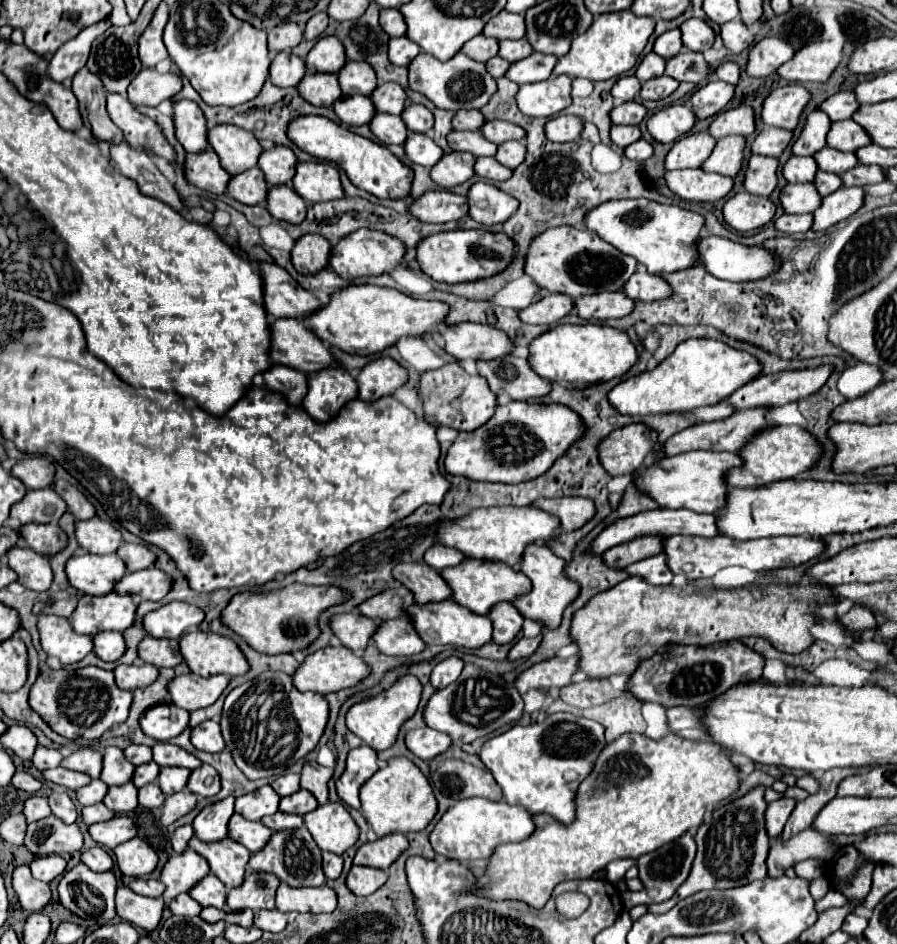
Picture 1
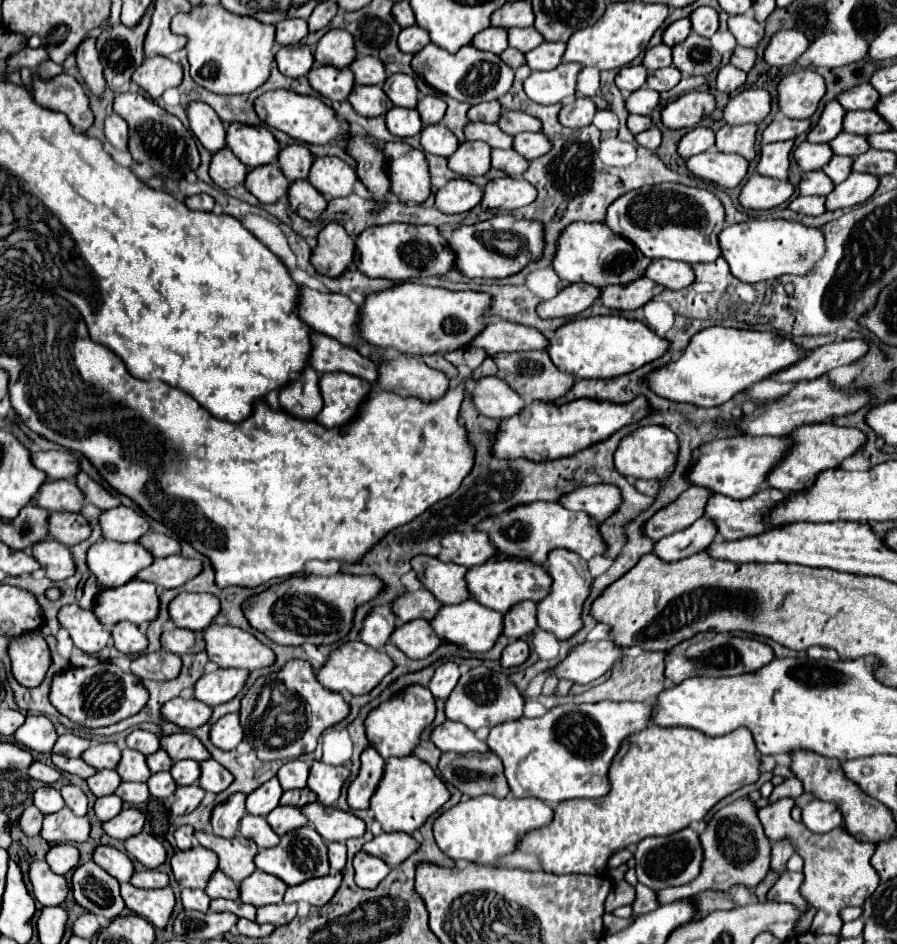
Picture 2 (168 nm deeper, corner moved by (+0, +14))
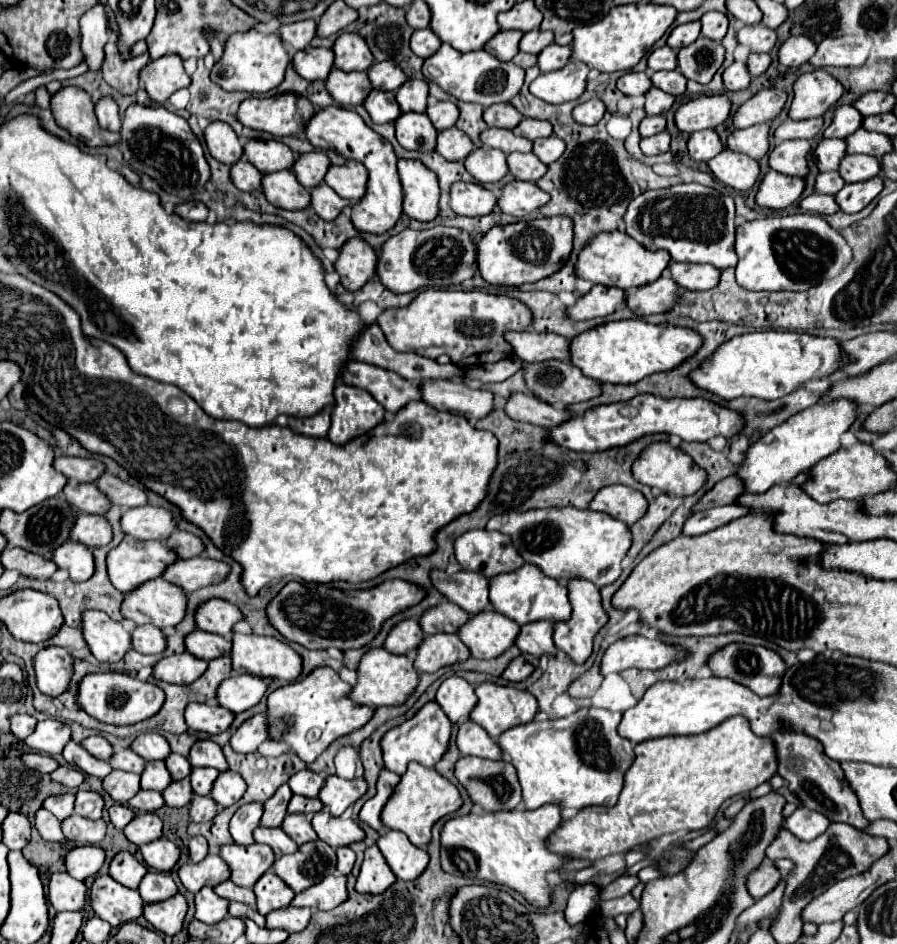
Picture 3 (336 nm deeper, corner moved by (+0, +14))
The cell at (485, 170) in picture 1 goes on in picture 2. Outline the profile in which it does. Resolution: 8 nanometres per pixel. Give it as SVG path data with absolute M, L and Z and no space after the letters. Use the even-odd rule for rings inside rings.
M492 150L492 166L498 170L504 170L508 176L522 176L522 172L528 168L528 160L524 160L518 152L514 150Z

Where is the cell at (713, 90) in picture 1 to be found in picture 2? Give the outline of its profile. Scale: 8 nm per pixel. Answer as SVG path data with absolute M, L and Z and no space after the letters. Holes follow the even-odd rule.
M726 64L718 70L718 76L714 80L714 90L718 92L728 92L732 94L734 90L738 90L742 84L746 82L746 72L744 70L738 70L736 66L732 64Z

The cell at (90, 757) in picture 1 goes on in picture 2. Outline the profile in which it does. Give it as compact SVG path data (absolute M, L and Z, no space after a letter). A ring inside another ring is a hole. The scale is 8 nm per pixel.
M102 742L96 746L90 746L82 752L80 756L84 762L94 766L96 770L100 768L116 768L116 760L120 760L120 748L112 742Z

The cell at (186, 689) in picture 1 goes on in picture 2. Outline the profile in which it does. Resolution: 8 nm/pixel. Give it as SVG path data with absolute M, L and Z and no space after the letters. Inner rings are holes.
M218 668L218 670L204 674L196 680L194 698L208 706L228 702L244 688L246 678L248 678L248 670Z

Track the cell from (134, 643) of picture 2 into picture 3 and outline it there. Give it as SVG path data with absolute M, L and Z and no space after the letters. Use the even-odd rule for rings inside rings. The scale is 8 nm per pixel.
M138 626L132 634L132 646L140 654L162 654L168 648L166 634L156 626Z

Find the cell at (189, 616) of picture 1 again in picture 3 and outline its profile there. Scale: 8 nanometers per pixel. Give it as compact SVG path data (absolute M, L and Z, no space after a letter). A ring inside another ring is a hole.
M210 600L208 604L202 604L196 612L198 628L220 636L230 636L232 626L242 618L244 614L240 612L240 608L236 608L226 600Z

